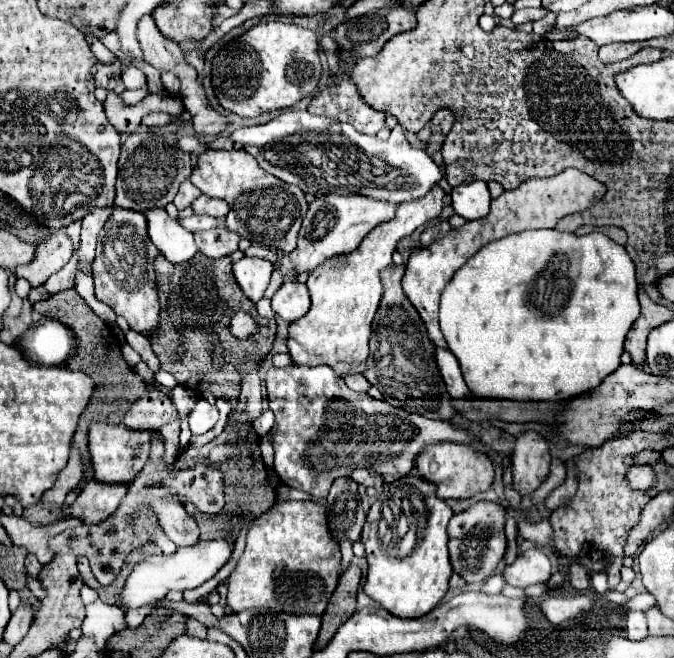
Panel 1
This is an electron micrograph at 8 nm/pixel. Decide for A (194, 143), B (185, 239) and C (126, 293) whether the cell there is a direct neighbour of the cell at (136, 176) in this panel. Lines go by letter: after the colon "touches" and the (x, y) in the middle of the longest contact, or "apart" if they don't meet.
A: touches (180, 148)
B: touches (154, 207)
C: touches (128, 208)

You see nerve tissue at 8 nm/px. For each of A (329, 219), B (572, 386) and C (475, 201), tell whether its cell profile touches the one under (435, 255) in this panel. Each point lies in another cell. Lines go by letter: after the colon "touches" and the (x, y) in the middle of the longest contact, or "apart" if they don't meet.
A: apart
B: touches (466, 262)
C: touches (484, 216)

